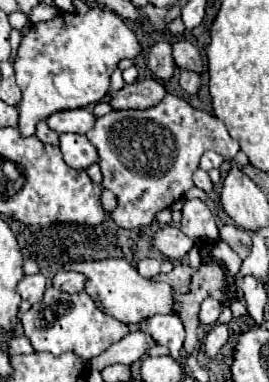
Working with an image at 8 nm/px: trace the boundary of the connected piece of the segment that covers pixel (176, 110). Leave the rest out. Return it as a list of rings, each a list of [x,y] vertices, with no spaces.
[[[171,93],[149,109],[111,111],[99,117],[95,127],[87,133],[87,139],[99,153],[99,167],[103,173],[101,185],[117,197],[117,207],[111,217],[123,229],[151,225],[157,211],[181,199],[193,187],[191,177],[205,151],[217,151],[227,159],[233,159],[239,151],[239,143],[229,137],[225,125],[217,117],[193,109],[187,101]]]

